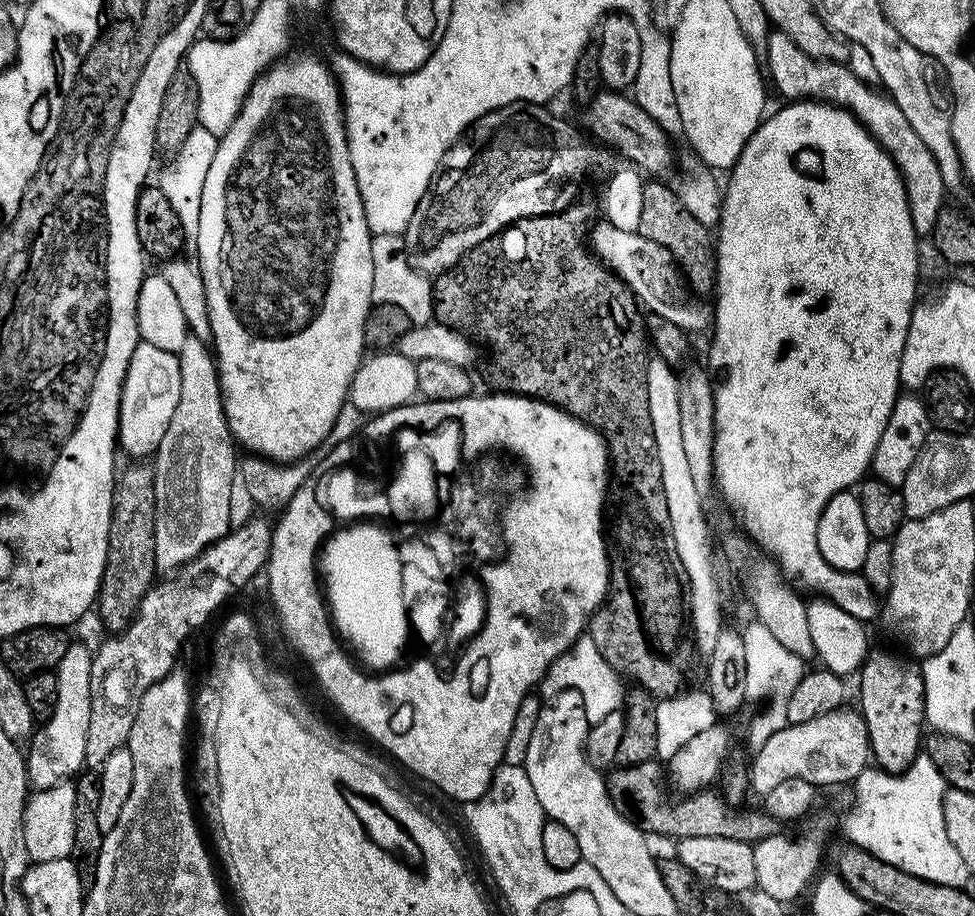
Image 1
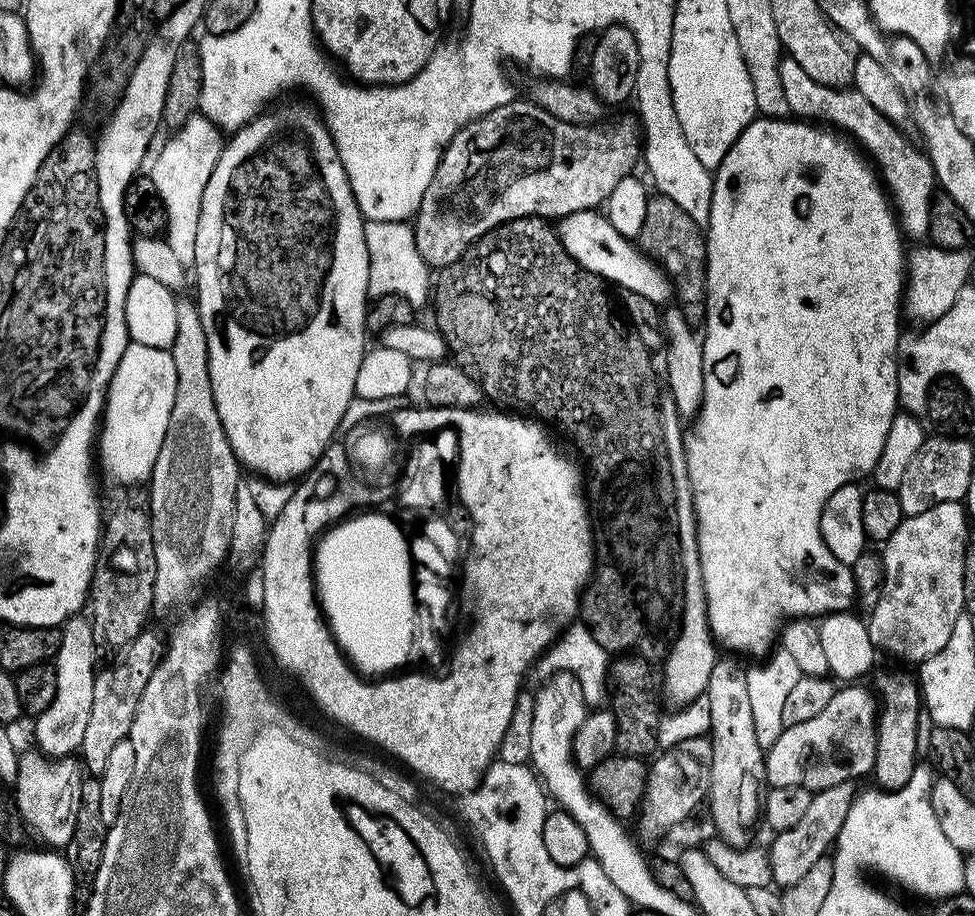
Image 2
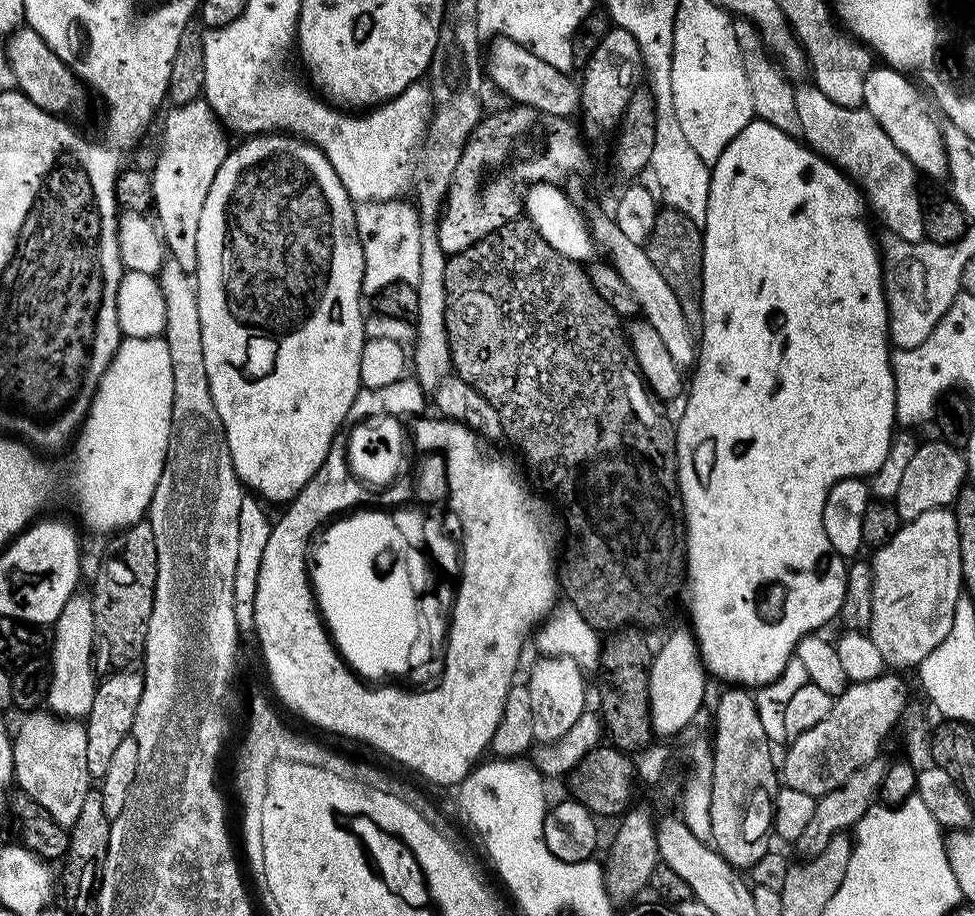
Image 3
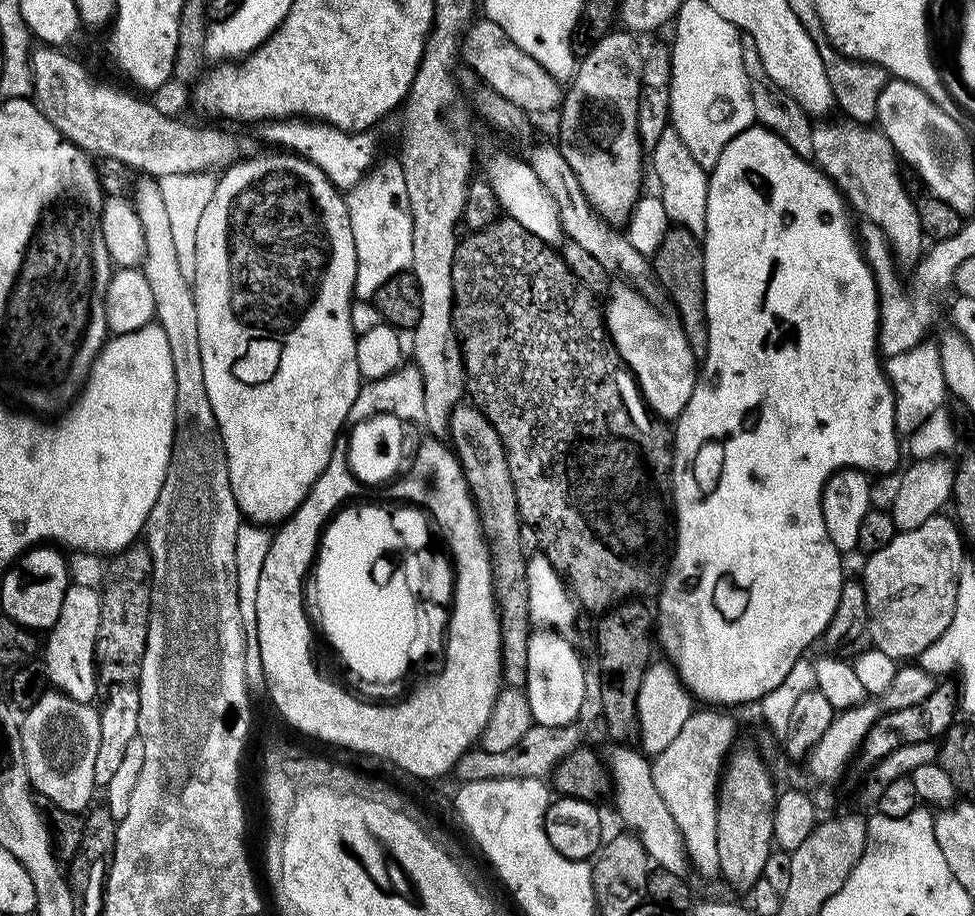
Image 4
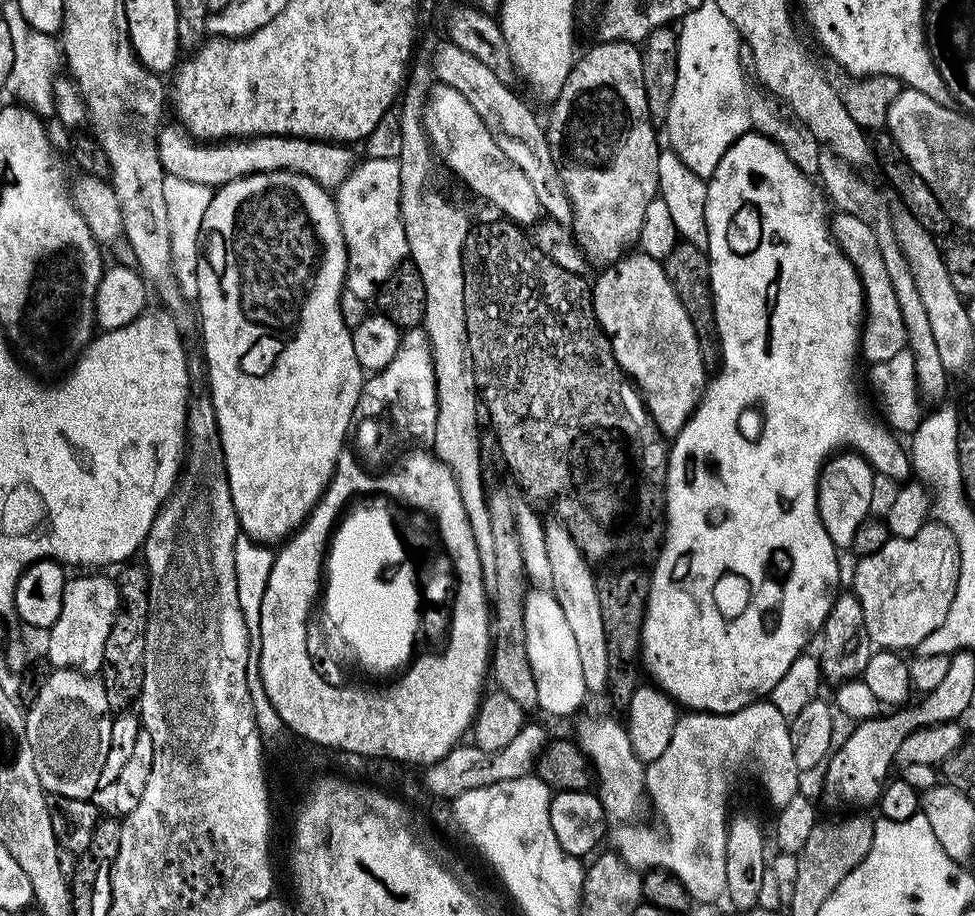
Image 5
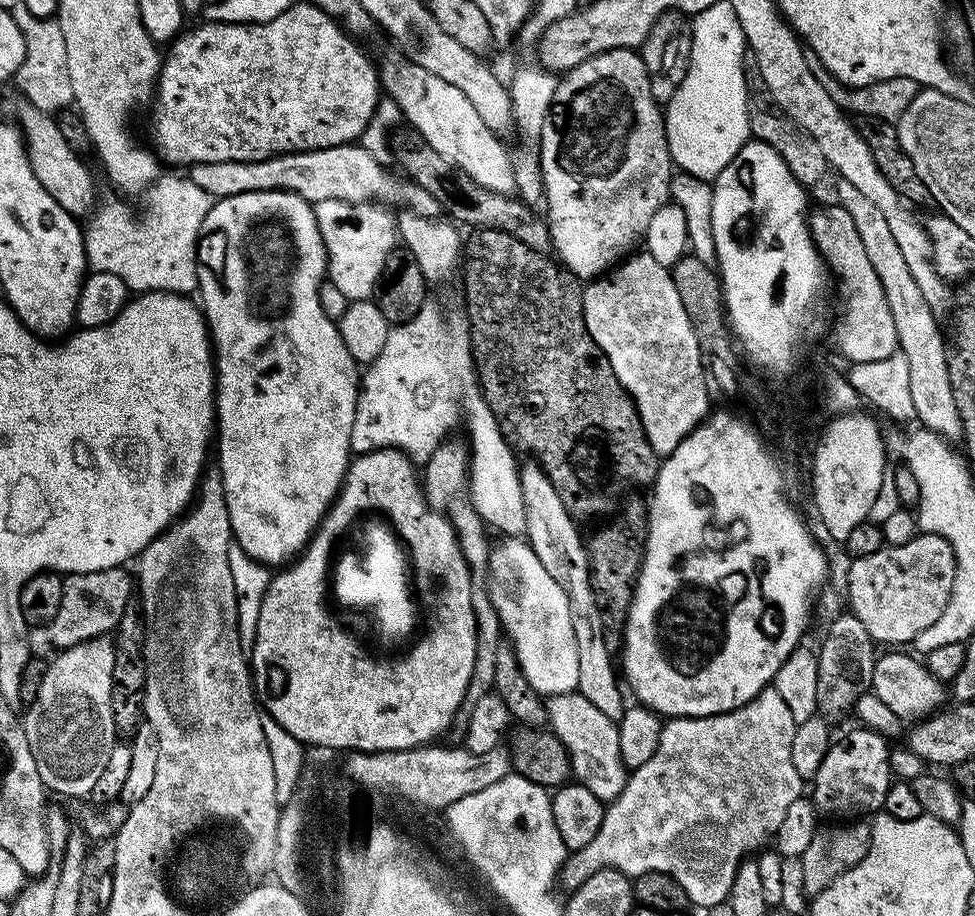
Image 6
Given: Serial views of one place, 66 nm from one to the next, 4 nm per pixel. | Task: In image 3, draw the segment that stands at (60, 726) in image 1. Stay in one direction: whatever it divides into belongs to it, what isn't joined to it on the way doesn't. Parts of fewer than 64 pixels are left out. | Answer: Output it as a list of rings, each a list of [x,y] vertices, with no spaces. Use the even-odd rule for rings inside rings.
[[[77,594],[75,596],[71,596],[70,599],[67,600],[66,604],[62,608],[61,614],[59,614],[59,618],[56,619],[56,623],[53,625],[52,631],[54,631],[54,638],[50,640],[50,648],[52,644],[52,656],[50,655],[50,675],[52,677],[52,681],[50,682],[50,690],[48,691],[48,699],[46,701],[47,707],[51,709],[55,715],[61,718],[84,718],[87,717],[88,711],[90,710],[90,706],[94,702],[94,694],[96,693],[96,686],[98,683],[98,676],[95,676],[92,673],[92,660],[94,661],[94,647],[96,635],[94,634],[93,628],[93,608],[92,602],[89,597],[82,597],[82,594]]]

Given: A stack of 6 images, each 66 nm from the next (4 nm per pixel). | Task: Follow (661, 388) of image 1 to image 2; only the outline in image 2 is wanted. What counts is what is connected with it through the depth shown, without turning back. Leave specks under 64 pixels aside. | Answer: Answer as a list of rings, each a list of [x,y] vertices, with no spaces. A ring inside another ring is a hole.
[[[666,402],[666,404],[661,403],[659,405],[660,409],[660,425],[662,426],[662,438],[664,439],[664,448],[668,452],[668,461],[670,462],[670,474],[674,478],[674,490],[676,491],[676,529],[678,530],[678,542],[680,543],[680,561],[682,562],[682,574],[684,575],[684,609],[680,615],[680,626],[676,633],[676,638],[669,647],[668,655],[665,656],[662,667],[664,667],[664,692],[662,688],[663,697],[667,700],[670,699],[674,706],[685,706],[694,699],[705,695],[709,686],[710,673],[716,665],[718,659],[718,648],[715,641],[712,638],[712,631],[710,630],[710,622],[708,621],[708,607],[706,606],[706,590],[704,589],[704,583],[702,582],[702,562],[698,558],[698,534],[696,533],[696,511],[694,510],[694,502],[692,501],[692,487],[688,481],[688,467],[686,466],[686,458],[684,457],[684,437],[686,435],[685,429],[682,425],[682,419],[679,413],[676,411],[676,407],[672,402]]]

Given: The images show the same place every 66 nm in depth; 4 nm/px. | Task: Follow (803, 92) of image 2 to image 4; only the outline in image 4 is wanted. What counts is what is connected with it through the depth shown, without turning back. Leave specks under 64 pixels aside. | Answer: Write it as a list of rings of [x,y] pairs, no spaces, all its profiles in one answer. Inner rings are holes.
[[[840,118],[837,124],[820,122],[813,127],[814,150],[811,159],[824,171],[850,205],[857,217],[874,222],[886,234],[892,254],[901,265],[913,265],[919,261],[926,248],[926,237],[913,193],[908,193],[900,177],[901,161],[894,146],[884,137],[879,127],[858,124],[854,120]]]

